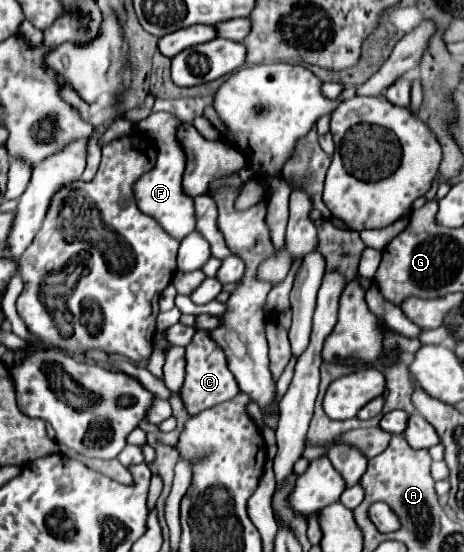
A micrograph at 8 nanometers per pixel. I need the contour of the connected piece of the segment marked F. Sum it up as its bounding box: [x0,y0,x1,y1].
[134,111,196,241]

